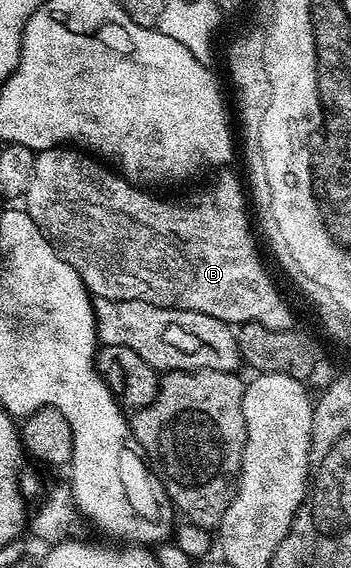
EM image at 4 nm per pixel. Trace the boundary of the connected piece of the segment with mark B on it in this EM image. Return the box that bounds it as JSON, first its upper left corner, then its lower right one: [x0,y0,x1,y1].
[25,146,296,330]

